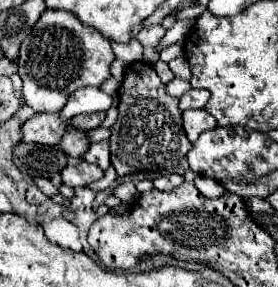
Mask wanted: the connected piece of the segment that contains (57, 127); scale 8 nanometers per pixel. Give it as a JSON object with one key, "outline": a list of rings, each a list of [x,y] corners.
{"outline":[[[33,114],[23,126],[23,142],[55,146],[63,138],[63,126],[59,114]]]}

